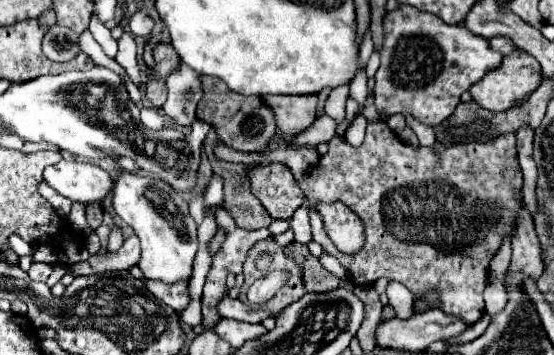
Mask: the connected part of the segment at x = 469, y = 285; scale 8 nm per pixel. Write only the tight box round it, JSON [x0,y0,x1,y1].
[298,121,522,323]

